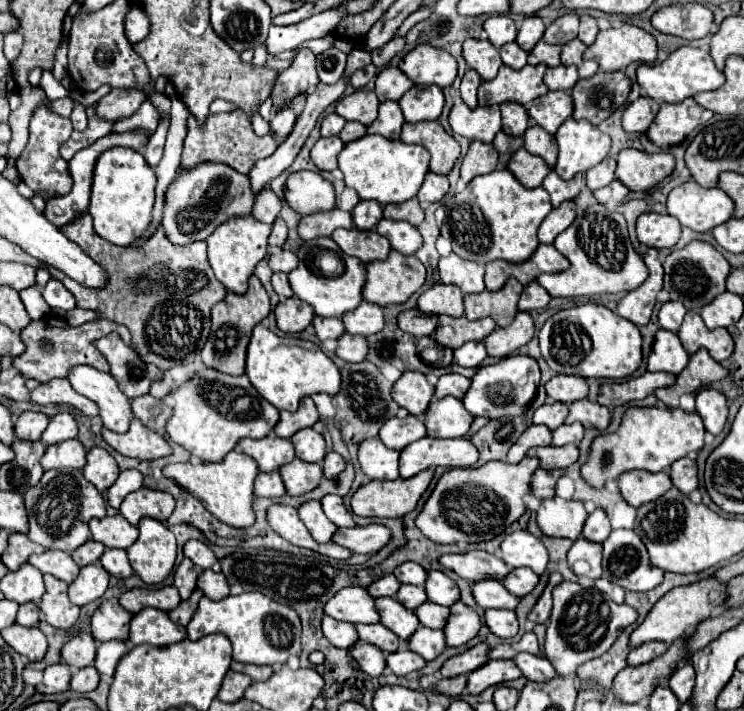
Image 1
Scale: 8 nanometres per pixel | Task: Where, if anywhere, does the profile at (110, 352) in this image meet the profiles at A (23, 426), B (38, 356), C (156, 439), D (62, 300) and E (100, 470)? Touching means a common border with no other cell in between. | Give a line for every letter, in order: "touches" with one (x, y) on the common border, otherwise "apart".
A: apart
B: touches (100, 351)
C: apart
D: apart
E: apart

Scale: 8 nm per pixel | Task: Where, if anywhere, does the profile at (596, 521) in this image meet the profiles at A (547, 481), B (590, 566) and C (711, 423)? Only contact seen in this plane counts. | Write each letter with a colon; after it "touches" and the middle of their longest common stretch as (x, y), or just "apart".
A: apart
B: touches (590, 541)
C: apart

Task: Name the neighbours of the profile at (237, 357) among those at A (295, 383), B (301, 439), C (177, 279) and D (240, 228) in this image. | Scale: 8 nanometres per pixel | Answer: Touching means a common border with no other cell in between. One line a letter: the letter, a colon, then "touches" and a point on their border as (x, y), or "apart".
A: touches (247, 346)
B: apart
C: touches (210, 321)
D: touches (246, 288)

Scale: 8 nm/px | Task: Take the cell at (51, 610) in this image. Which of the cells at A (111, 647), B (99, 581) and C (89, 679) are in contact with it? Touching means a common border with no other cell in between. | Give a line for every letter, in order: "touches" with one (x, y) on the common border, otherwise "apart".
A: apart
B: touches (70, 598)
C: apart

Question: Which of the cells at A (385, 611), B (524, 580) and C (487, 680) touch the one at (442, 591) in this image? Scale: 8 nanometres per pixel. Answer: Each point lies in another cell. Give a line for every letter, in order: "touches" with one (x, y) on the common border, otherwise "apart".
A: apart
B: apart
C: apart

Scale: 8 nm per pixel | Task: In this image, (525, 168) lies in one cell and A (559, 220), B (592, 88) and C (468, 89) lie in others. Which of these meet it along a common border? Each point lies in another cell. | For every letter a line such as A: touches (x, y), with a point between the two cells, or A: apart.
A: apart
B: apart
C: apart

